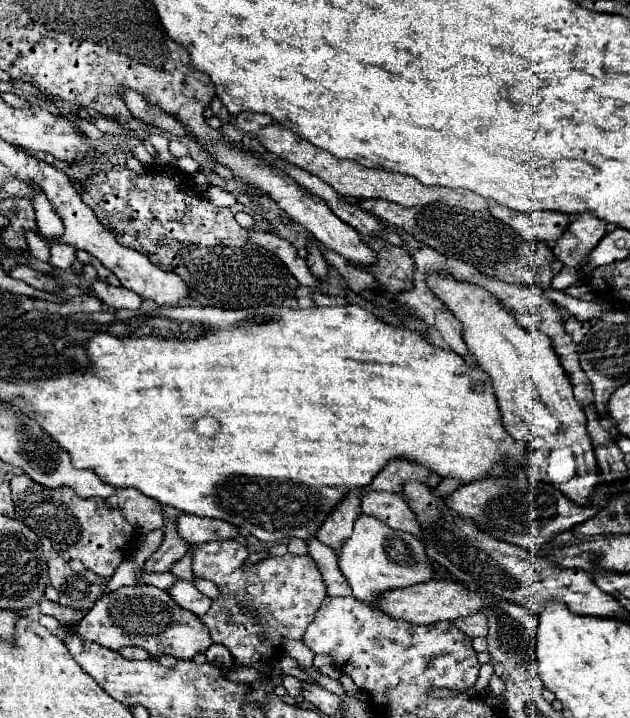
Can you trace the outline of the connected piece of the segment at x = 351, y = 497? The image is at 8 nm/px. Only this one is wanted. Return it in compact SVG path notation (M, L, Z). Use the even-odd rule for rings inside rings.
M347 492L347 496L337 504L337 508L331 510L331 516L327 516L327 520L321 524L317 538L337 552L343 540L351 536L353 522L359 516L359 512L361 512L359 494Z

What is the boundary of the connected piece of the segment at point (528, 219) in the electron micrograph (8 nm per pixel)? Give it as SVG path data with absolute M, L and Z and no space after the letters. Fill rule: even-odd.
M493 204L489 208L491 216L499 218L501 222L509 224L513 230L517 230L525 240L537 242L543 240L547 244L555 244L555 240L563 234L563 230L567 228L567 224L571 222L571 218L567 214L559 214L559 212L549 212L549 210L541 210L541 212L515 212L511 208L505 208L501 204Z

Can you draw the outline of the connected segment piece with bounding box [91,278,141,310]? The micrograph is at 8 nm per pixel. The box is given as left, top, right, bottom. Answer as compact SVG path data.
M99 278L93 280L91 284L95 296L105 302L107 306L111 308L129 308L129 310L137 310L141 306L141 298L133 292L133 290L127 290L123 286L111 286L111 284L105 284L101 282Z

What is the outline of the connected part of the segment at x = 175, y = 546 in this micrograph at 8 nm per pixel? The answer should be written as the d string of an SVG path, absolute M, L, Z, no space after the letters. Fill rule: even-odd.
M169 520L165 524L165 540L163 540L161 548L145 564L145 572L167 572L167 570L171 570L171 566L183 558L187 548L189 548L187 542L181 540L177 530L175 530L175 522Z

